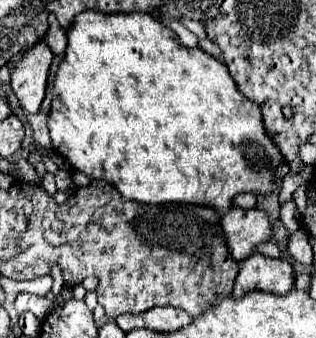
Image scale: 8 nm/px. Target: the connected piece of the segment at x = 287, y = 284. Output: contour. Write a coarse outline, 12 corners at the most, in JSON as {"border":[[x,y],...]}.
{"border":[[254,253],[240,265],[232,295],[286,295],[294,269]]}

